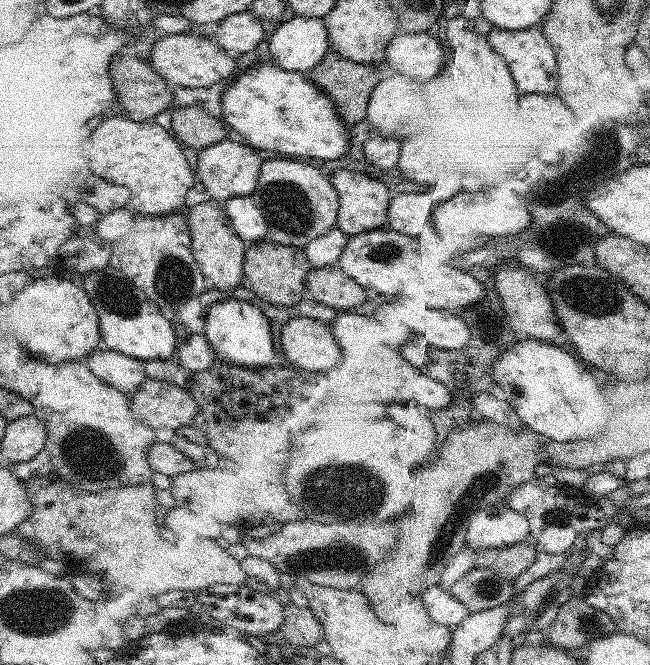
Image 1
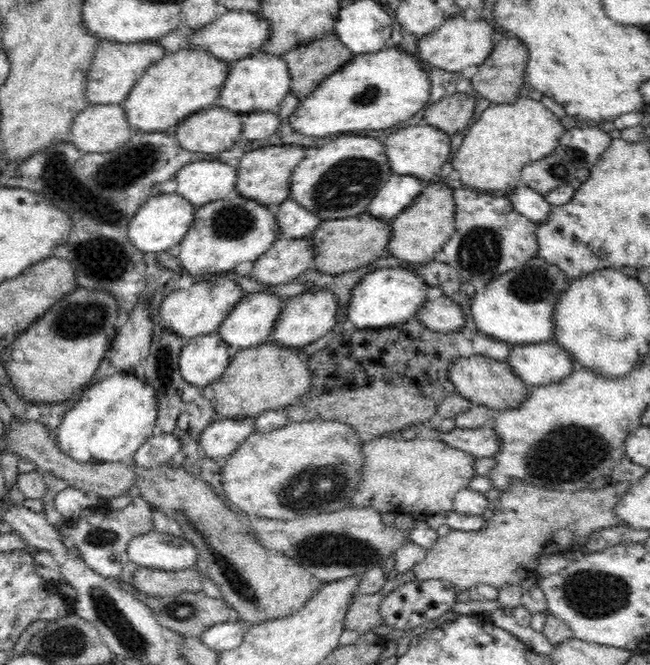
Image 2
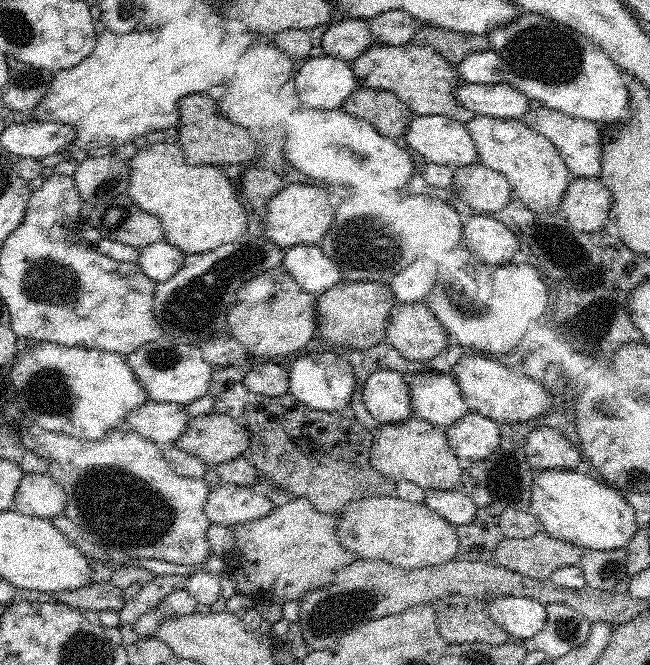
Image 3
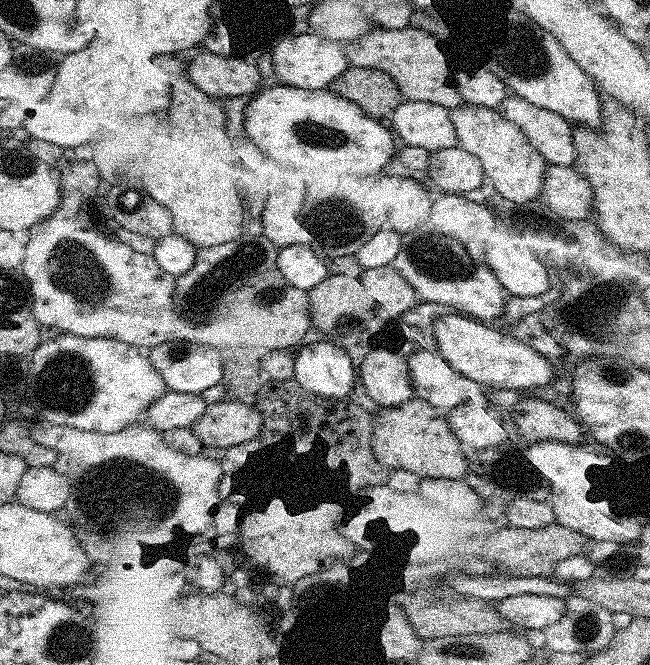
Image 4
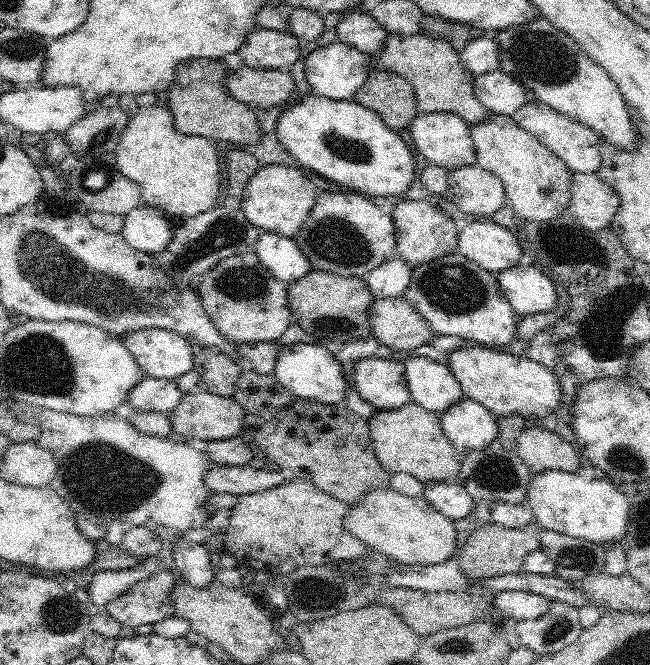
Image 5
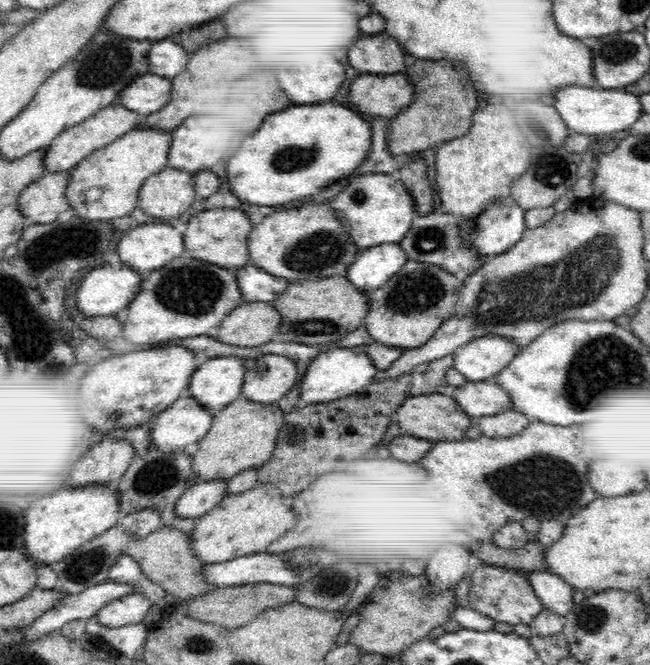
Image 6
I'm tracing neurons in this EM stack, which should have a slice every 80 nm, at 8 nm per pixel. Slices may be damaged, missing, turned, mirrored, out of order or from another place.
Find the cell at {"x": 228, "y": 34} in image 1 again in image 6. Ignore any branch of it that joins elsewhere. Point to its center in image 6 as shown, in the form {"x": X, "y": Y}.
{"x": 378, "y": 53}

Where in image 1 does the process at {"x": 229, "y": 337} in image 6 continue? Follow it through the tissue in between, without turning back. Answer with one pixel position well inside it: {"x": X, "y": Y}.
{"x": 331, "y": 286}

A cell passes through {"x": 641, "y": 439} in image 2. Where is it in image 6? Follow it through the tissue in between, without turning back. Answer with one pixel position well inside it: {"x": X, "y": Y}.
{"x": 617, "y": 475}

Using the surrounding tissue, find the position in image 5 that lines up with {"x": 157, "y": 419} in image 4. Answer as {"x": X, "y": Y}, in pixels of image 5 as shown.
{"x": 127, "y": 404}

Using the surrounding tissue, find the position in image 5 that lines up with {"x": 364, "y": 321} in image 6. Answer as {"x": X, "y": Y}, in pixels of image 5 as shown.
{"x": 295, "y": 318}

